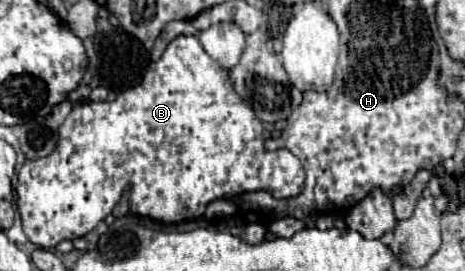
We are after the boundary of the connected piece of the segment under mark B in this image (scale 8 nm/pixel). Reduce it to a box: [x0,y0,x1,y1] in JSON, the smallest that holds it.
[17,35,305,249]

